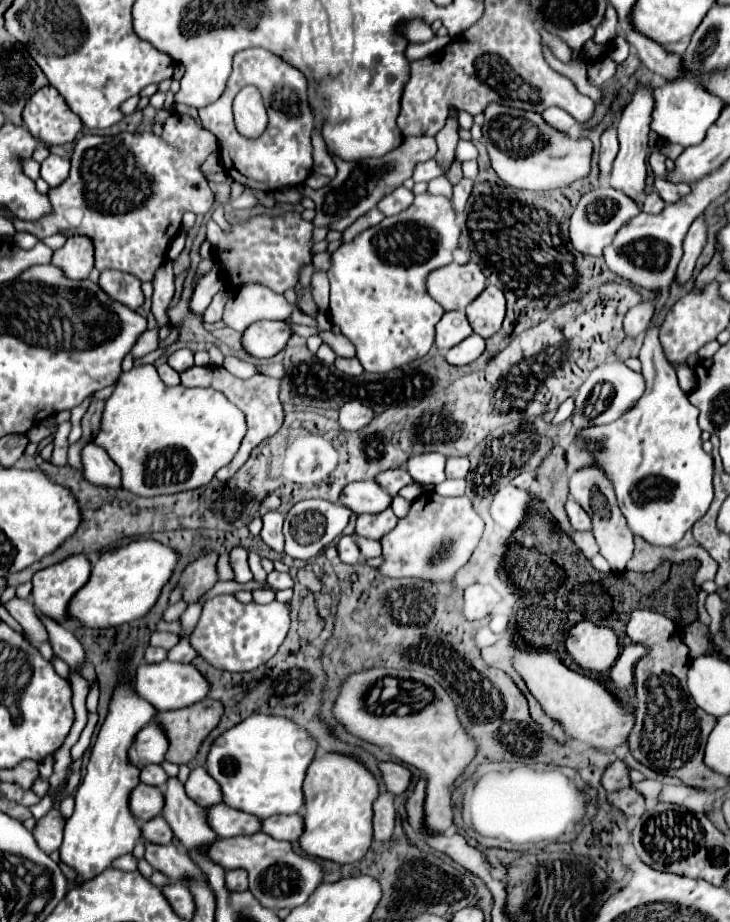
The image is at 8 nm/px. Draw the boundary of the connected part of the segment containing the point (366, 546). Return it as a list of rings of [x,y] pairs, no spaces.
[[[356,536],[356,542],[358,542],[358,548],[364,554],[364,558],[378,558],[378,556],[382,556],[378,540],[364,540],[364,538]]]

